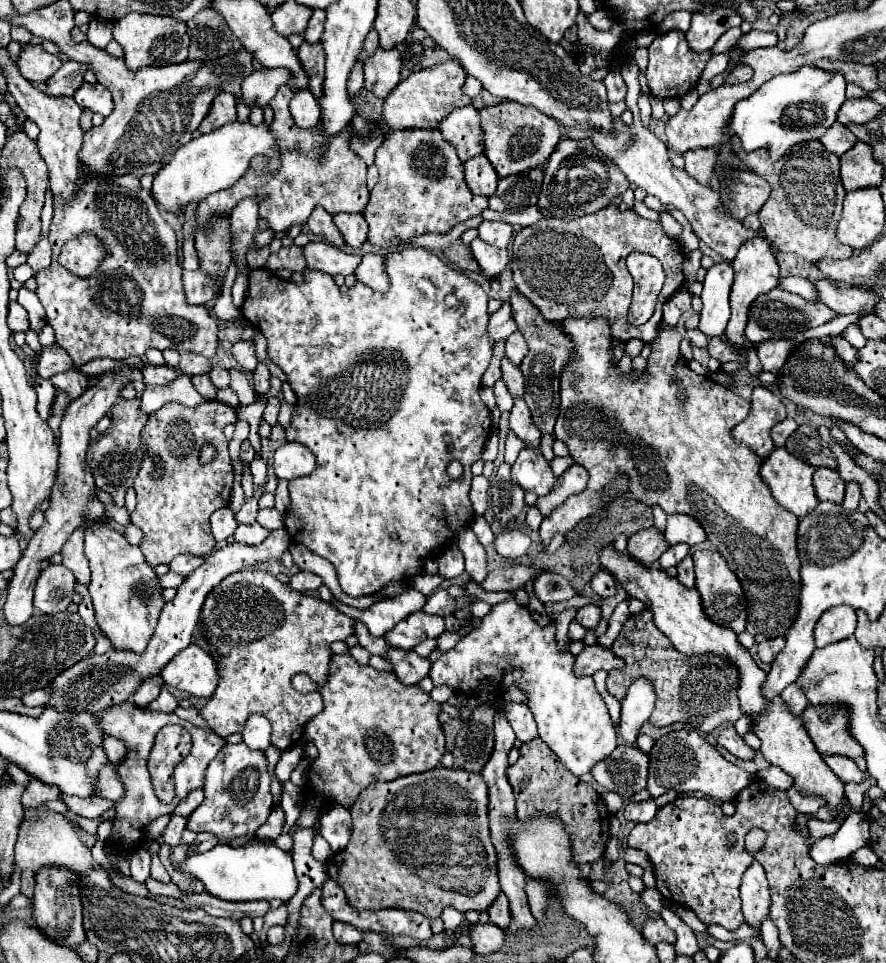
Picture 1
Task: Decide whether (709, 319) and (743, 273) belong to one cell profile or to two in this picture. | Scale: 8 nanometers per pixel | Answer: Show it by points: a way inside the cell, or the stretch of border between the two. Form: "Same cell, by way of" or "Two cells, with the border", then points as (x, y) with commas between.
Two cells, with the border (725, 334), (731, 316), (731, 306), (729, 303), (729, 297), (731, 294), (731, 287), (734, 279), (734, 269), (732, 266), (732, 261)

